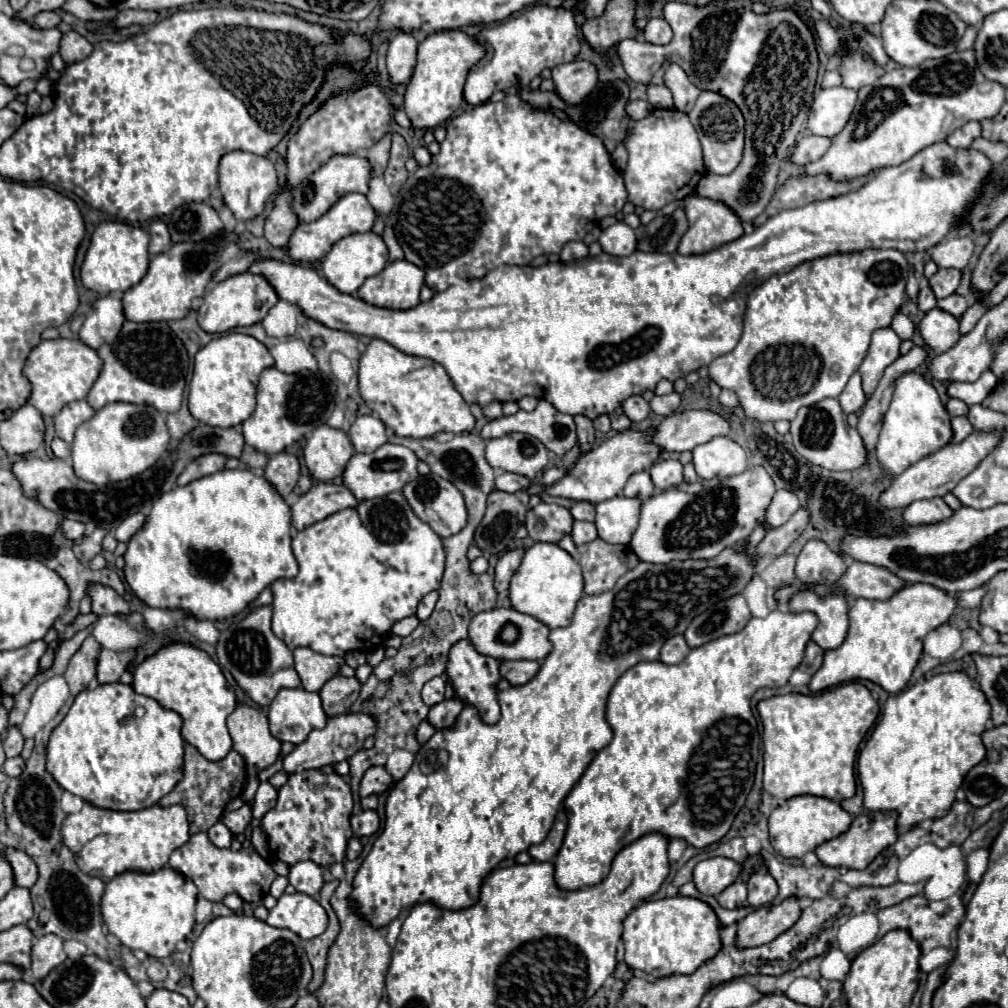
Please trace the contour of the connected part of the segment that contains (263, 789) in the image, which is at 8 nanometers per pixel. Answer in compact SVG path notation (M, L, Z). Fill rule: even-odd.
M261 782L259 790L255 794L255 808L253 808L253 818L261 818L273 804L277 802L277 788L271 782Z

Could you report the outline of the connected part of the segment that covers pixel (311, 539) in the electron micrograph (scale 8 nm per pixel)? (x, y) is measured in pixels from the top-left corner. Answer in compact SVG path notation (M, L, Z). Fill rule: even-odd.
M403 492L363 500L357 510L345 508L297 532L293 538L293 552L299 562L299 574L291 580L275 580L271 584L275 594L273 632L291 650L305 646L327 656L343 656L349 650L369 652L379 646L389 636L389 630L397 620L415 614L419 600L427 592L439 588L445 564L441 536L415 516ZM361 526L371 532L371 552L363 552L355 544Z

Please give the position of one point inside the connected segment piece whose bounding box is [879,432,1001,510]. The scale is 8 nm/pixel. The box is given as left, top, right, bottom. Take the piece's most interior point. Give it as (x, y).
(935, 475)

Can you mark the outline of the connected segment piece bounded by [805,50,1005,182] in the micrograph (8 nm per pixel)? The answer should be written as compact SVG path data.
M973 50L953 52L941 60L927 62L923 64L923 70L895 68L859 90L855 112L847 126L833 136L829 150L817 162L805 166L805 174L827 174L835 182L845 182L867 176L879 168L903 164L919 150L943 142L963 124L995 116L1003 102L1005 88L981 76Z

